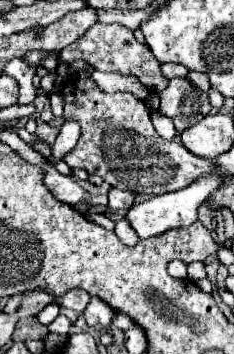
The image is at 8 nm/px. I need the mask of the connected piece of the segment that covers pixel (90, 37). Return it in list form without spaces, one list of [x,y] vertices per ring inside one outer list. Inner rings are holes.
[[[116,22],[114,24],[94,24],[82,38],[78,38],[76,42],[72,42],[64,50],[60,50],[60,60],[68,62],[68,64],[74,60],[84,60],[96,70],[104,70],[104,72],[114,70],[120,74],[132,74],[132,76],[140,78],[140,82],[156,94],[162,92],[164,86],[168,84],[168,80],[160,72],[160,62],[154,58],[154,54],[150,54],[150,48],[146,44],[140,44],[134,38],[134,32],[130,28],[116,24]]]

